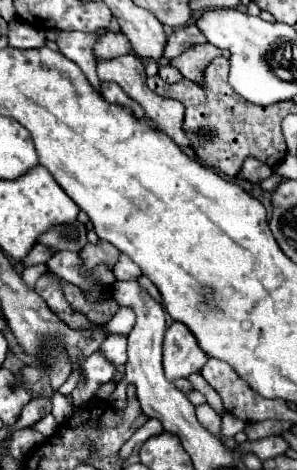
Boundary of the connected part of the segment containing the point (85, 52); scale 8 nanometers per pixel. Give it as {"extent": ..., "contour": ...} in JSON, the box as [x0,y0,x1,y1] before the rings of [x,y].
{"extent":[56,32,102,92],"contour":[[[60,32],[56,38],[56,44],[66,58],[70,58],[82,68],[86,78],[92,82],[94,90],[100,92],[102,80],[96,76],[94,54],[92,54],[92,46],[96,38],[98,38],[96,34],[86,34],[86,32]]]}

